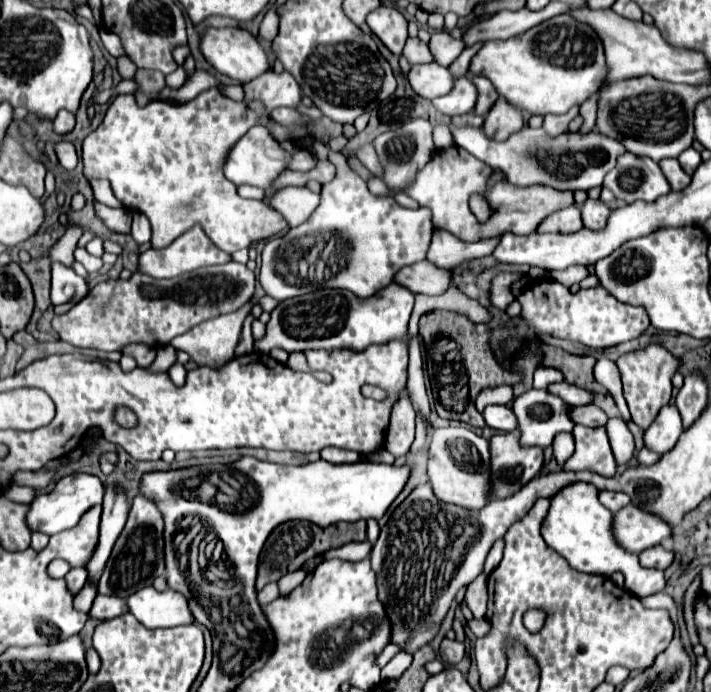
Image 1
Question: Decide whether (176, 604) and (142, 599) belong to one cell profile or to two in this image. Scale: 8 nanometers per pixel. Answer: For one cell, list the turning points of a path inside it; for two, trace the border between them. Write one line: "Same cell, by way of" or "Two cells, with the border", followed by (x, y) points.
Same cell, by way of (159, 604)

